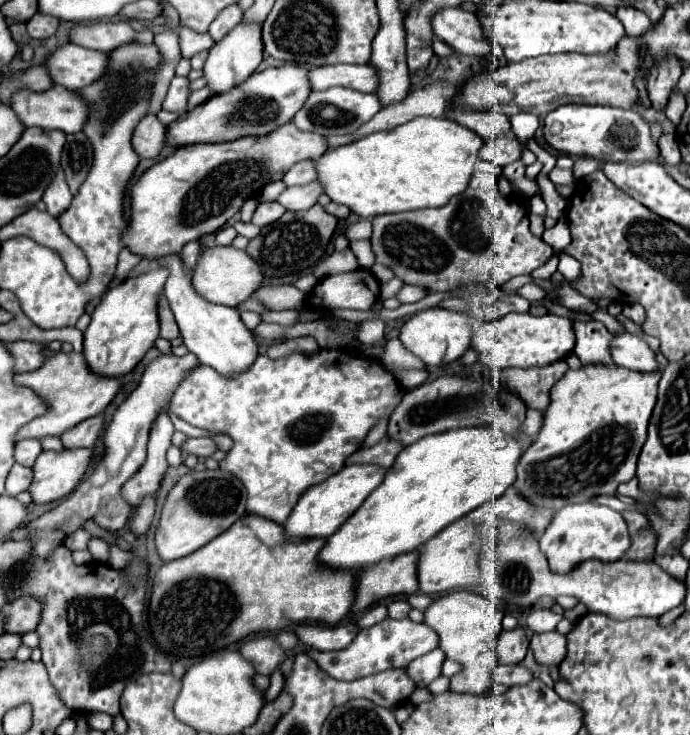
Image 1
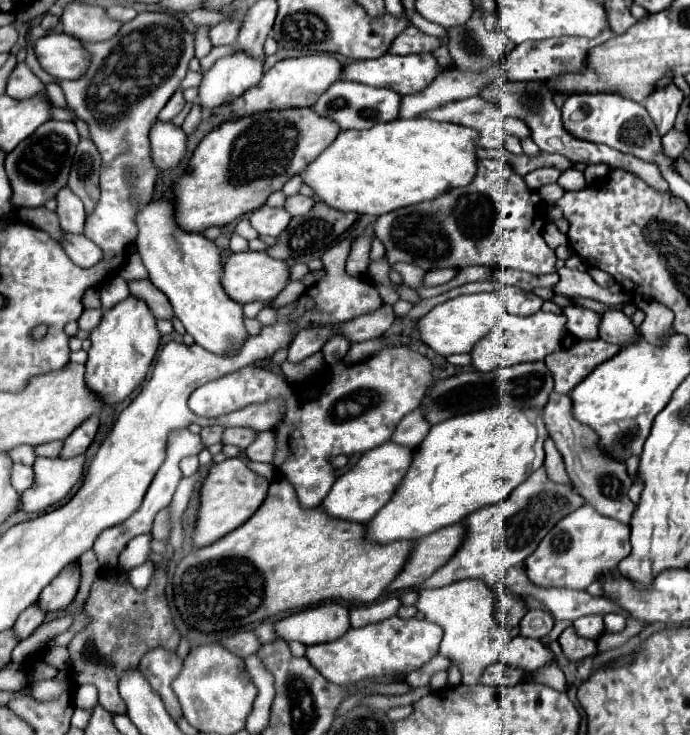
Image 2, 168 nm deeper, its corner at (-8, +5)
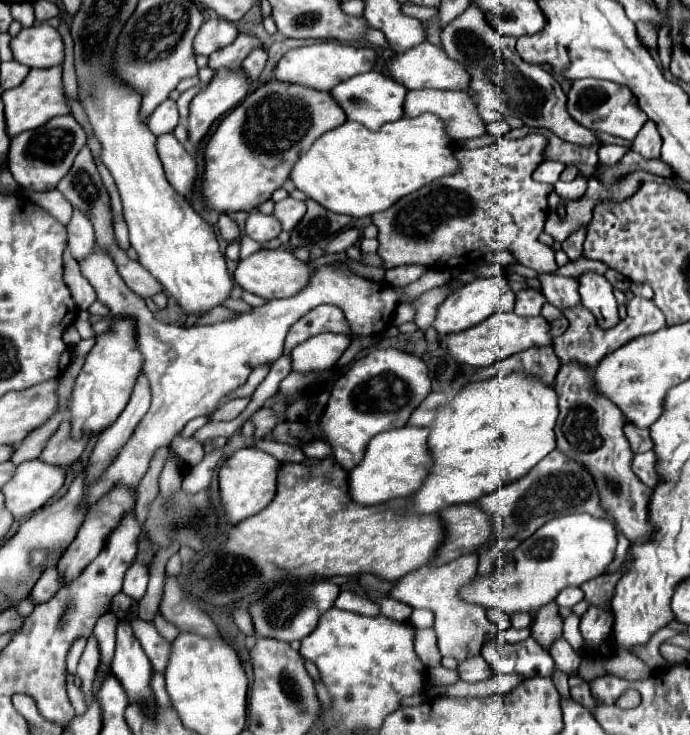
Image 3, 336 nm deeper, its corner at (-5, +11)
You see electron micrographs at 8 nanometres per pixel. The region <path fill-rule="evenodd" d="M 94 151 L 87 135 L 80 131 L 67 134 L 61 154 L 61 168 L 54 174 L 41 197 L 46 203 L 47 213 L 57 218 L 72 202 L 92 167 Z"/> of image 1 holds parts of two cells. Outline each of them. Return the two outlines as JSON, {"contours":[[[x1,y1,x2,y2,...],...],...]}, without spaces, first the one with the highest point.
{"contours":[[[80,131,67,134,61,154,61,169,71,193,76,194,92,167,94,151,87,135]],[[59,168,51,179,48,187,41,197,42,201,46,203,47,213,57,218,58,215,63,214,67,207,72,202,73,193,68,188,64,170]]]}

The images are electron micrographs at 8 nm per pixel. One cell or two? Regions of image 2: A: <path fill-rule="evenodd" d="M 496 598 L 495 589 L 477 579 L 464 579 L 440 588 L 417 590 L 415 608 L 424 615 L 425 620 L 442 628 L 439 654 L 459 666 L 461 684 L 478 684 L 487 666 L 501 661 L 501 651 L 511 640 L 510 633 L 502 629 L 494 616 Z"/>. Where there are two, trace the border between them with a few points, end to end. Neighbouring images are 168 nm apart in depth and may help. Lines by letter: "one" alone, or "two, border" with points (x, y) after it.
A: one

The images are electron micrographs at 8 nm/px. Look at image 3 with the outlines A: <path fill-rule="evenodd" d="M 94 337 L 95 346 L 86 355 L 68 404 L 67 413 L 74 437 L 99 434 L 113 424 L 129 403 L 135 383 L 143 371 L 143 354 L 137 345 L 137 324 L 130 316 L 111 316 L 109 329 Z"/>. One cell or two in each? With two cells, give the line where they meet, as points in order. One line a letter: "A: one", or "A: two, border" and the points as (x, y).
A: one

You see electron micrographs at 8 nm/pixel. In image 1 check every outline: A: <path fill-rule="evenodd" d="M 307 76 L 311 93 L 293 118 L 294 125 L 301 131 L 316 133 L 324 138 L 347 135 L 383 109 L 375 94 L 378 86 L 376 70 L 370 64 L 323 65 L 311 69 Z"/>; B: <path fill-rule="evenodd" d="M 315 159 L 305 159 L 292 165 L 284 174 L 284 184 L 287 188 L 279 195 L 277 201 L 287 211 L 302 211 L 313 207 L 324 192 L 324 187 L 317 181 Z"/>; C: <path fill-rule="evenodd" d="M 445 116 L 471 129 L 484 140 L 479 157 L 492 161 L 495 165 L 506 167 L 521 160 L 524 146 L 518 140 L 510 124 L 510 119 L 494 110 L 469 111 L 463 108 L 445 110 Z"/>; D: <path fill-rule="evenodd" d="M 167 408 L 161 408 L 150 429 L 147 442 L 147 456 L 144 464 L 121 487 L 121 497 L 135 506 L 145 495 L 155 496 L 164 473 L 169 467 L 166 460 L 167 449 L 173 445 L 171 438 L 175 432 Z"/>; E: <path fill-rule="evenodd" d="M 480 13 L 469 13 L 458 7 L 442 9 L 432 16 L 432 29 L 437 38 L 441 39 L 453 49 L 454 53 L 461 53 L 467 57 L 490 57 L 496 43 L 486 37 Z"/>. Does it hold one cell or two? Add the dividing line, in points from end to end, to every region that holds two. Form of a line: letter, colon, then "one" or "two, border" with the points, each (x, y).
A: two, border (311, 91), (323, 90), (338, 85), (348, 86), (362, 92), (374, 93)
B: two, border (316, 180), (301, 184), (287, 187)
C: one
D: one
E: one

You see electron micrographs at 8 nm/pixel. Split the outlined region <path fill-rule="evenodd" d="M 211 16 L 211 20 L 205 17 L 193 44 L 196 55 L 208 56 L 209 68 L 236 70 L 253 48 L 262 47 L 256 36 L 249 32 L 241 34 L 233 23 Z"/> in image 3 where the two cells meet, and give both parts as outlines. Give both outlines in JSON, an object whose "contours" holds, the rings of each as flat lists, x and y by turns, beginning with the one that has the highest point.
{"contours":[[[215,15,211,16,213,17,211,20,209,20,209,17,205,17,196,40,194,40,193,46,196,55,209,57,218,48,231,44,240,34,233,23]],[[251,33,237,35,235,41,223,48,218,48,208,57,208,66,215,71,221,68,236,70,253,48,262,47,262,42]]]}

